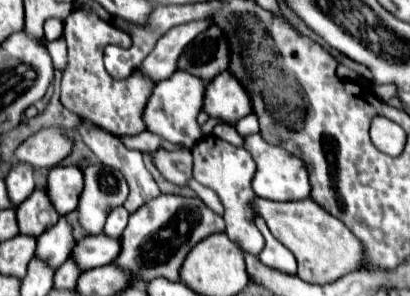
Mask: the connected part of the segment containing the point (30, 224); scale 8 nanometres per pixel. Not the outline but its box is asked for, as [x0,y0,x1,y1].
[16,188,58,236]

